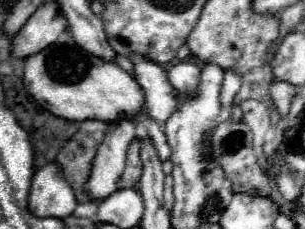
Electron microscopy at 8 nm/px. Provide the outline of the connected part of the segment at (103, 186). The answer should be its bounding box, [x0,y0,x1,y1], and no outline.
[83,121,135,201]

